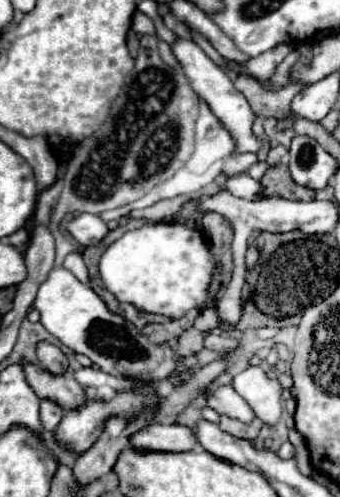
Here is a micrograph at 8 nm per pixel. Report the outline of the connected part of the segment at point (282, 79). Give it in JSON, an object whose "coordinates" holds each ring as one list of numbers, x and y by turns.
{"coordinates":[[292,51,292,53,278,65,276,75,274,75,268,83,262,83,262,85,268,87,268,89,280,89,280,87,292,83,292,79,290,79,290,69,292,69,292,65,298,61,298,57,300,57,300,53,298,53,298,51]]}

